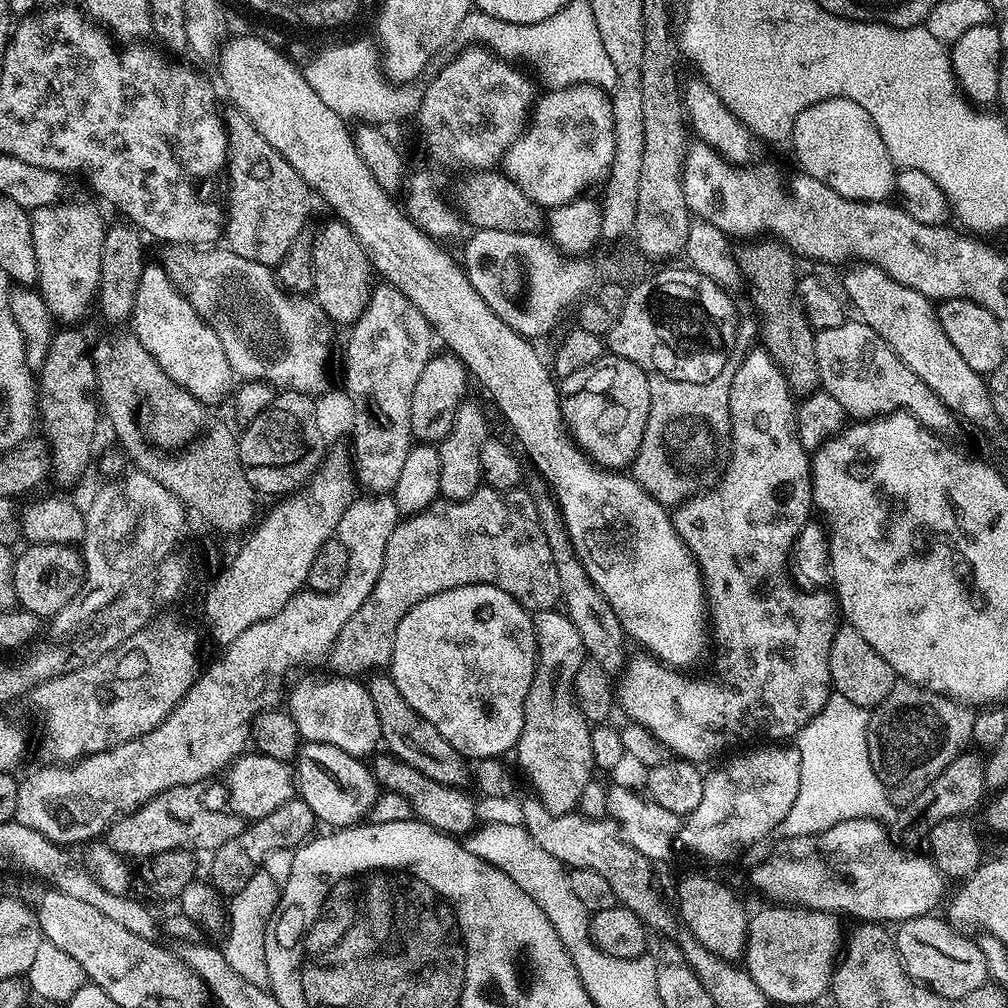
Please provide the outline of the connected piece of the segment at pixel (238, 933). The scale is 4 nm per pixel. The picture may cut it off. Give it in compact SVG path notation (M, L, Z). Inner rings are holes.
M261 868L251 876L242 890L228 904L228 923L226 926L226 944L222 946L224 957L238 974L248 982L263 987L268 979L268 967L265 964L265 930L273 910L280 899L279 881Z

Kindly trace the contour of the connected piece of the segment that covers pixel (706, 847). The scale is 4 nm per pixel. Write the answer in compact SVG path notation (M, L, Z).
M762 744L705 775L698 803L681 823L679 843L702 860L720 864L754 845L785 820L801 784L801 755L792 744Z

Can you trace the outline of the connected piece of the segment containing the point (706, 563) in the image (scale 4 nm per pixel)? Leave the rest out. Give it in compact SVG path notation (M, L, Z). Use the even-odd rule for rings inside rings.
M753 347L738 366L738 374L734 374L734 382L730 386L730 422L732 423L730 445L732 444L732 453L728 456L728 465L725 466L720 481L709 492L704 492L701 496L696 496L697 494L689 495L688 499L675 509L676 514L674 512L676 533L680 536L680 541L688 548L688 551L692 553L692 558L697 567L700 568L700 579L703 581L703 591L706 595L706 612L710 617L710 640L711 643L712 640L716 643L716 656L720 659L720 680L724 685L702 685L694 678L683 676L680 673L683 671L661 662L655 656L642 654L644 656L636 656L633 660L631 657L625 663L618 676L620 685L616 684L614 688L614 696L618 701L619 711L621 708L628 715L625 717L631 723L646 726L646 730L650 730L650 734L654 734L654 738L662 741L665 749L673 757L681 760L689 762L708 760L711 756L718 755L723 748L738 743L739 740L756 740L759 736L765 736L763 739L768 742L784 742L789 738L795 738L808 725L809 720L813 720L820 713L822 706L826 706L829 695L833 691L832 679L830 678L830 642L834 642L834 634L838 627L836 597L828 590L809 590L797 583L790 575L792 544L796 540L797 534L802 530L802 526L809 523L811 516L808 515L814 512L810 453L805 450L800 439L796 437L796 410L797 405L794 403L792 391L788 389L788 383L779 366L774 363L770 354L765 352L763 347Z

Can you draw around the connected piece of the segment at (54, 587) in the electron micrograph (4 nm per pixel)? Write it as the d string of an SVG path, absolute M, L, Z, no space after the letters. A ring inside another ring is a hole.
M35 544L26 547L24 553L17 555L12 569L12 581L16 591L19 607L35 616L47 618L55 612L60 612L64 607L71 605L79 597L80 587L84 585L84 558L75 547L66 544Z

